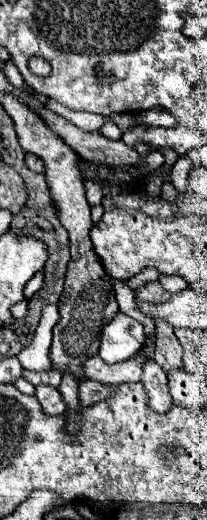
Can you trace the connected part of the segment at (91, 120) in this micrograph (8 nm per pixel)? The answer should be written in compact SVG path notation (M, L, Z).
M53 100L45 102L45 106L55 108L55 112L61 112L67 120L73 120L79 128L101 128L105 122L109 122L109 118L103 118L103 116L97 116L97 114L91 114L91 112L73 112L65 106L59 106Z

